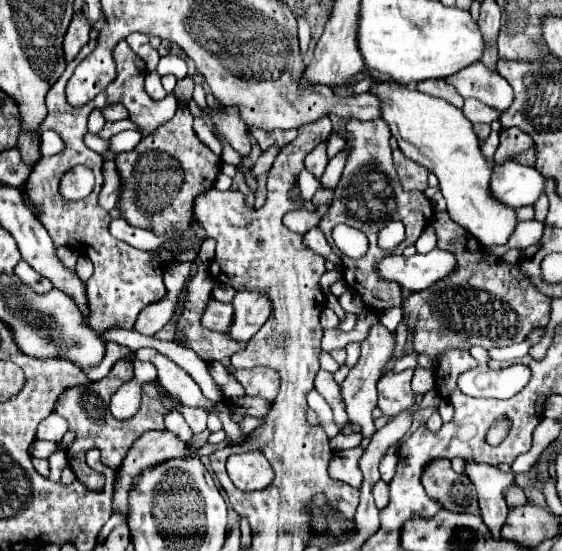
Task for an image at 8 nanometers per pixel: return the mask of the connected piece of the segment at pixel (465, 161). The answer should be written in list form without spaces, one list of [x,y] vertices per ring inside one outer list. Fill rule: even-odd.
[[[376,78],[370,86],[370,92],[380,98],[380,118],[390,126],[390,132],[398,140],[402,154],[438,178],[452,220],[468,230],[482,246],[508,244],[518,224],[516,210],[490,194],[494,162],[484,158],[480,142],[472,130],[472,122],[464,118],[462,110],[440,98],[394,84],[388,78]]]

